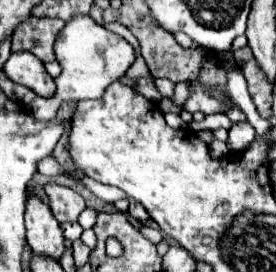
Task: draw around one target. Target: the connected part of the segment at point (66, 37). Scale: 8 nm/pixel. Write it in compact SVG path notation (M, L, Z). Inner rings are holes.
M79 16L65 24L55 40L55 56L63 72L55 78L57 90L49 98L35 98L29 104L31 114L37 120L53 120L63 100L93 100L101 98L109 84L123 78L129 66L135 62L135 48L119 34L113 34L99 26L91 16Z

